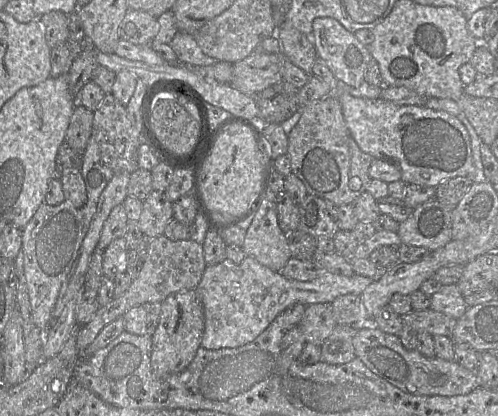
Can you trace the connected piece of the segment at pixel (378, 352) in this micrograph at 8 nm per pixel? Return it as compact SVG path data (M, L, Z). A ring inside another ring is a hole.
M374 324L358 325L353 337L355 355L373 373L401 390L415 395L460 395L480 387L475 371L437 356L426 357L416 349L406 349L398 335L388 334Z

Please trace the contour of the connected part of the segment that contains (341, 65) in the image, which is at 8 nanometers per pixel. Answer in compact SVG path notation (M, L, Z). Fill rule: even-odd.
M318 17L313 20L313 45L317 57L331 70L337 80L358 87L365 81L365 71L372 59L369 47L363 45L340 22L330 17Z

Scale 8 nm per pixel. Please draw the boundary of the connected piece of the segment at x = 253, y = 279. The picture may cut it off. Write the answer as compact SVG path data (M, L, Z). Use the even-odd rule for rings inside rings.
M246 256L239 264L226 258L216 265L207 266L196 288L205 316L201 346L206 349L242 346L253 341L278 315L294 304L331 304L339 296L360 295L373 281L357 274L344 276L328 271L323 271L314 280L297 281L271 270L251 256Z

